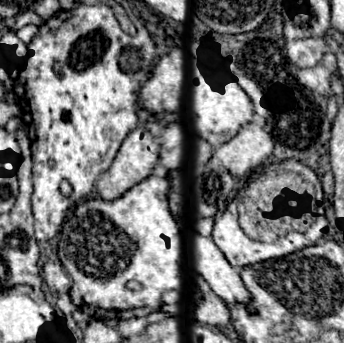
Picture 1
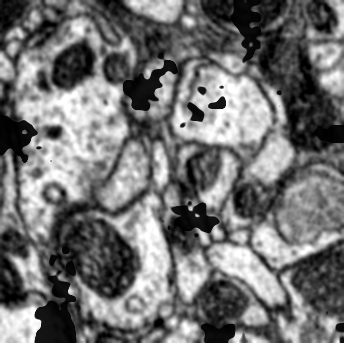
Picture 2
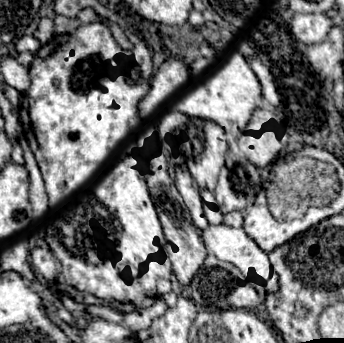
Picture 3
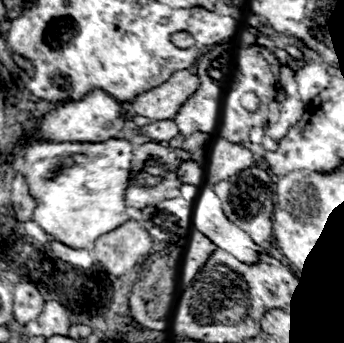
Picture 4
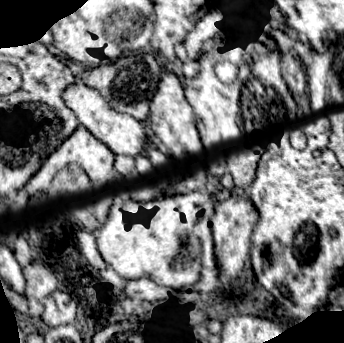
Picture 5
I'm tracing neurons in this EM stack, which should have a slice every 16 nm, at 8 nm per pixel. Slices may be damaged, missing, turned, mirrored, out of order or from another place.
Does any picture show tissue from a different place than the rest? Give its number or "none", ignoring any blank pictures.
none

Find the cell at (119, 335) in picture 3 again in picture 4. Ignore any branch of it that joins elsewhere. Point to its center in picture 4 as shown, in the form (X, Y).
(312, 79)

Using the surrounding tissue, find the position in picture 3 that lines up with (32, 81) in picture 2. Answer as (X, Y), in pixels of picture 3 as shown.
(46, 88)

